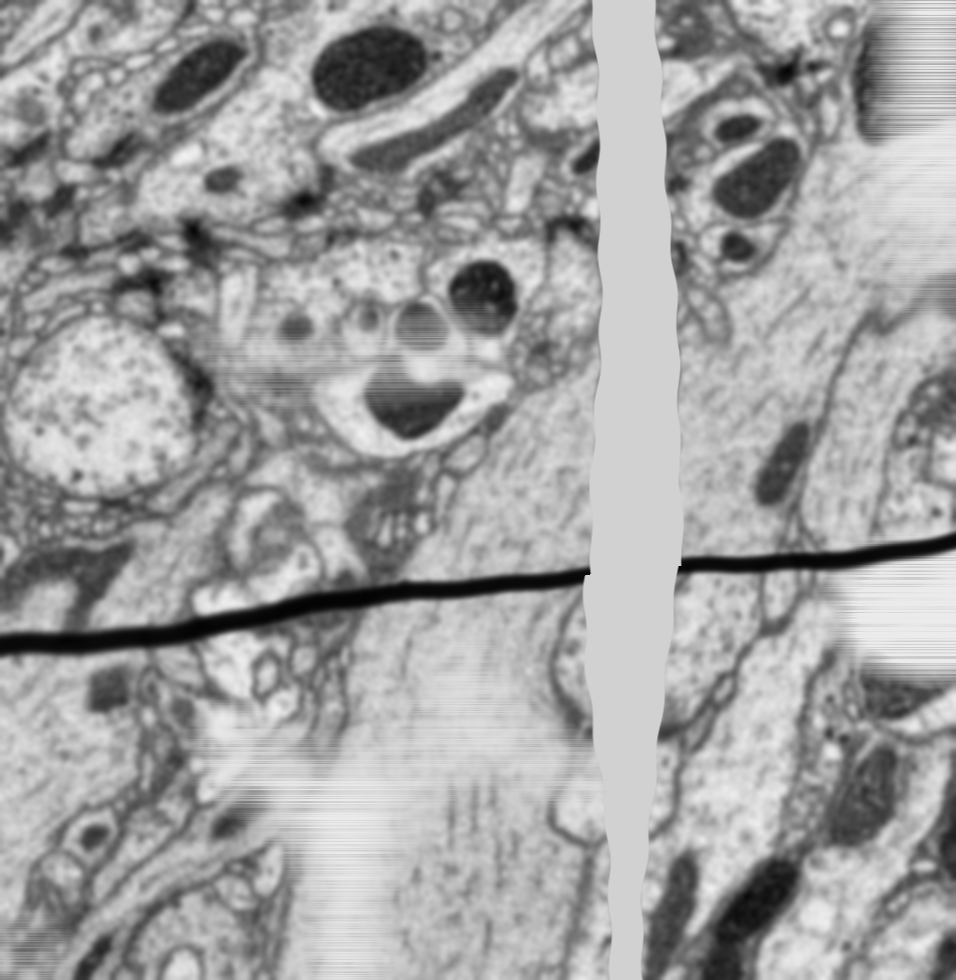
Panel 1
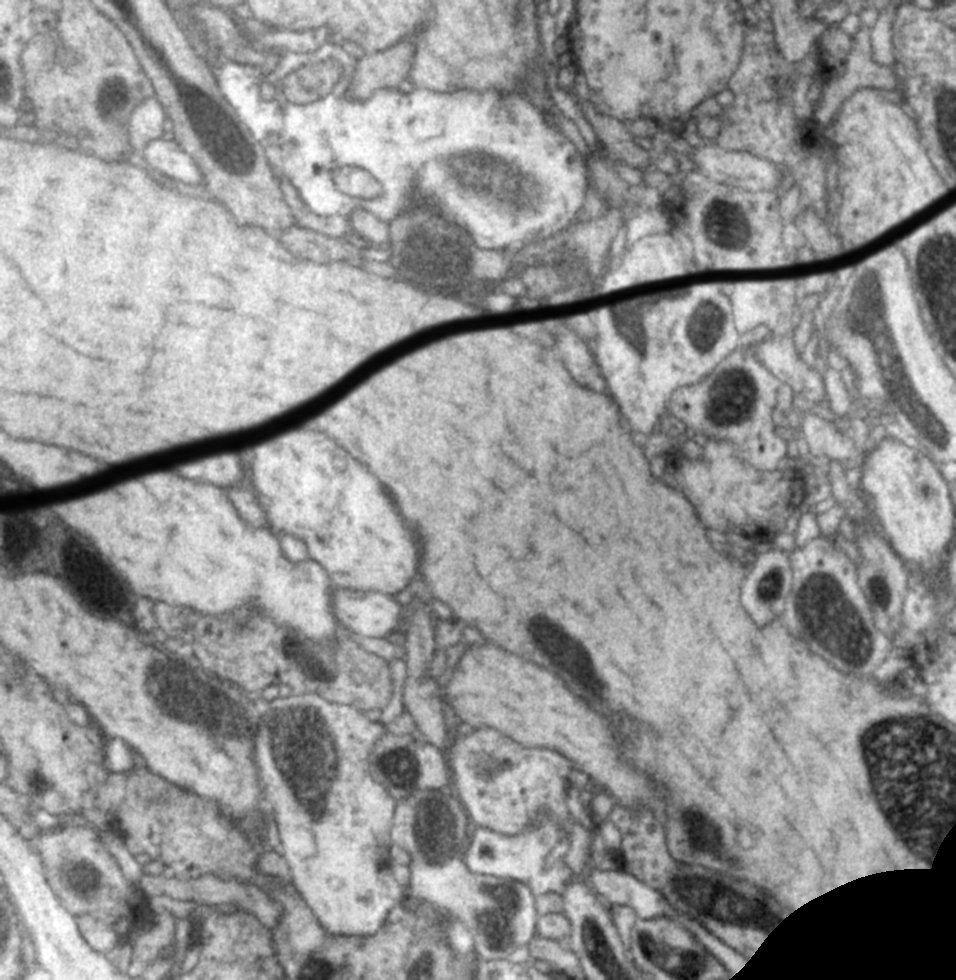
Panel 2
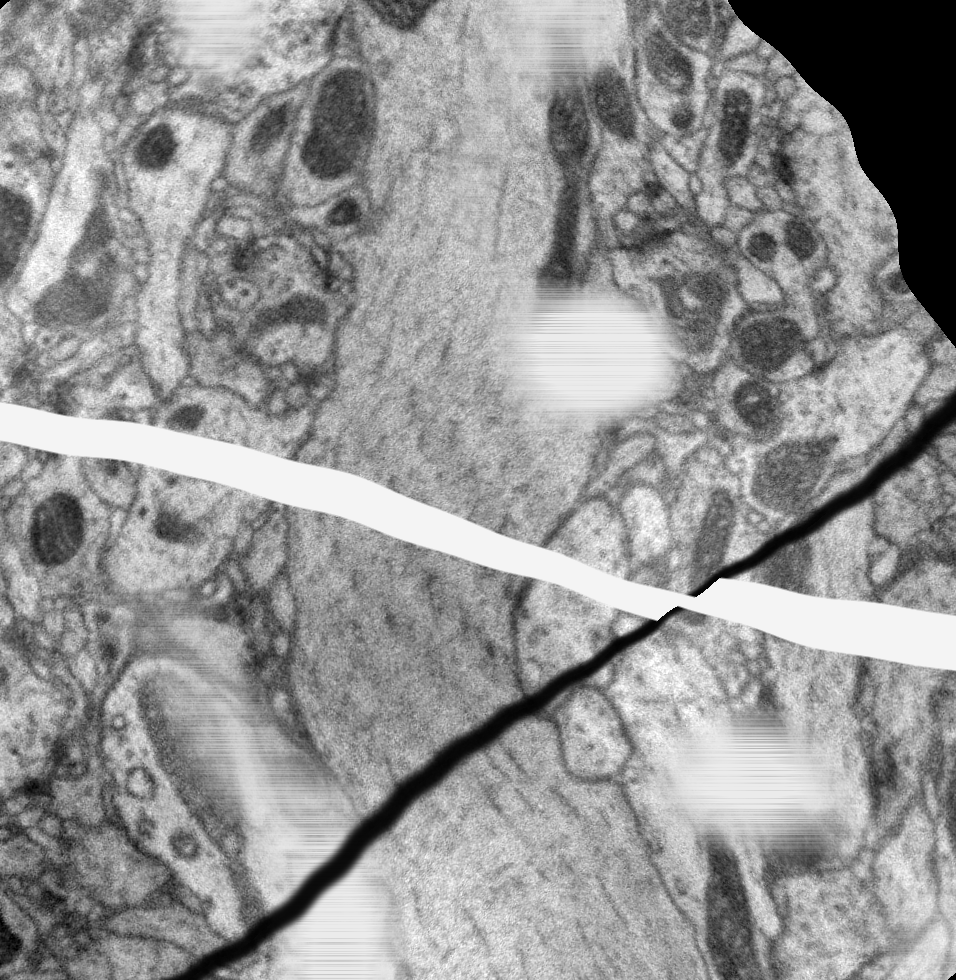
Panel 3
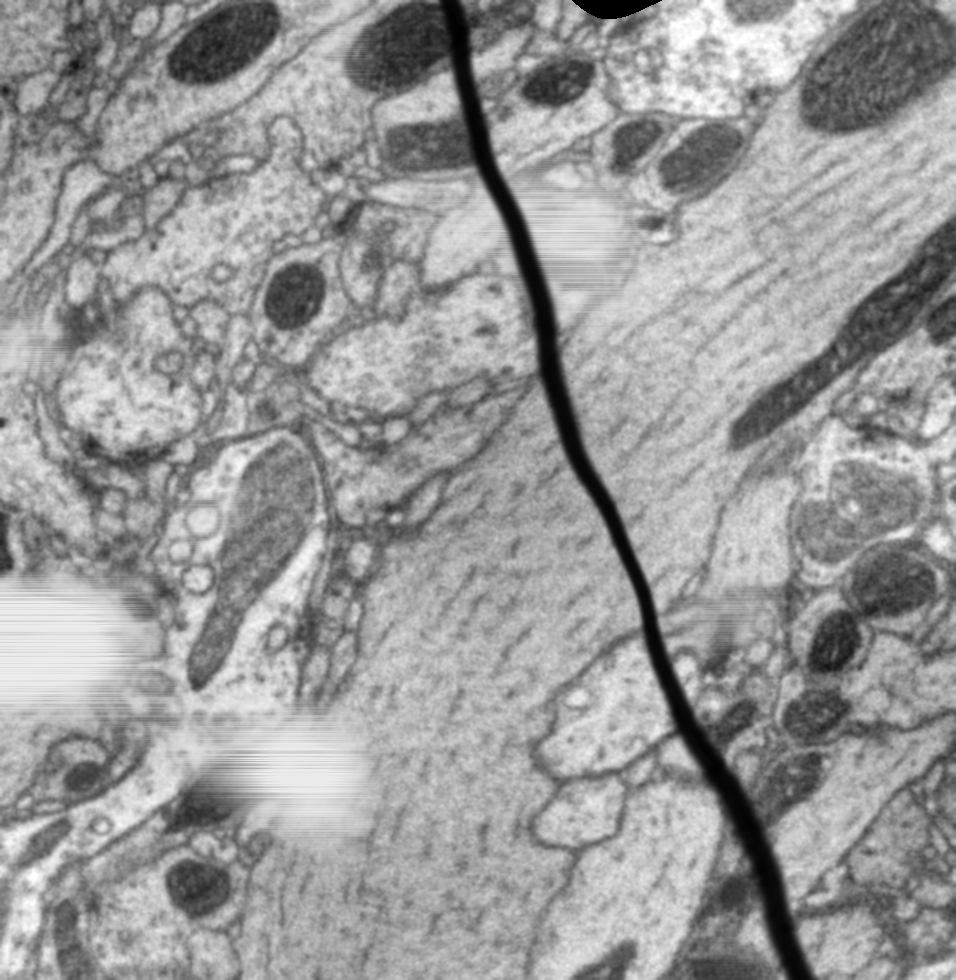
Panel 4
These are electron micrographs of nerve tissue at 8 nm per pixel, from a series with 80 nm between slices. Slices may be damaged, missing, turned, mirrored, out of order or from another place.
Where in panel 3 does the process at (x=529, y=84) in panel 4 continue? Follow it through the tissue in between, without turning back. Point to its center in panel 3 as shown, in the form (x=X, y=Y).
(x=173, y=158)

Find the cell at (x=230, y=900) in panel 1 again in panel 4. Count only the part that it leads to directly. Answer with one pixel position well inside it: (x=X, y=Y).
(x=205, y=844)

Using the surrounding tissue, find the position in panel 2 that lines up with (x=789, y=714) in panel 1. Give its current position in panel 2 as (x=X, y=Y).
(x=269, y=619)

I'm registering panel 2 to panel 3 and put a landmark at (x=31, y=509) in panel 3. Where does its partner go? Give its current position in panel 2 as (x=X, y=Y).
(x=755, y=215)

